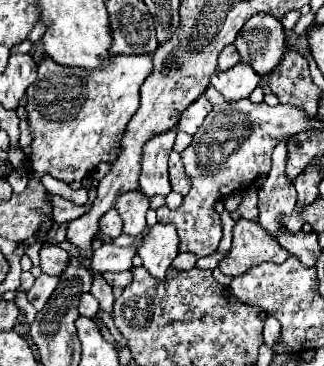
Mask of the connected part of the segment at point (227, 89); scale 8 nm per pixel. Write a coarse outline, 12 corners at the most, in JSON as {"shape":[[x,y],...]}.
{"shape":[[237,63],[211,77],[227,99],[239,101],[259,85],[251,67]]}

